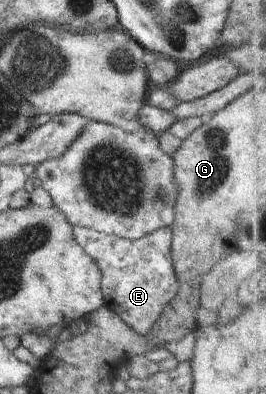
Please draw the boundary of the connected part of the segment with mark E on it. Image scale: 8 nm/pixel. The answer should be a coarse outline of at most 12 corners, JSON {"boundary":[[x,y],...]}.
{"boundary":[[75,226],[105,303],[145,335],[177,295],[172,229]]}

